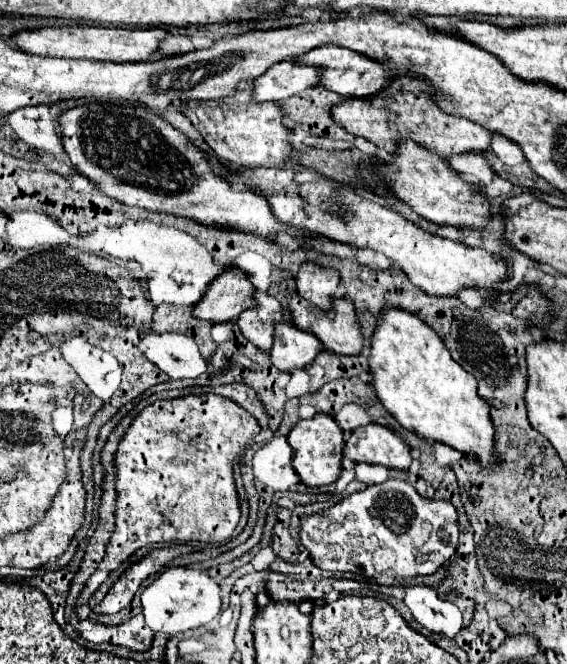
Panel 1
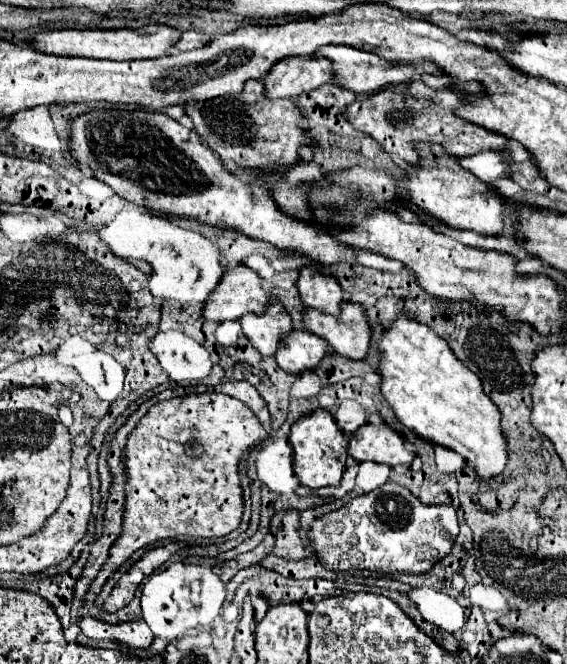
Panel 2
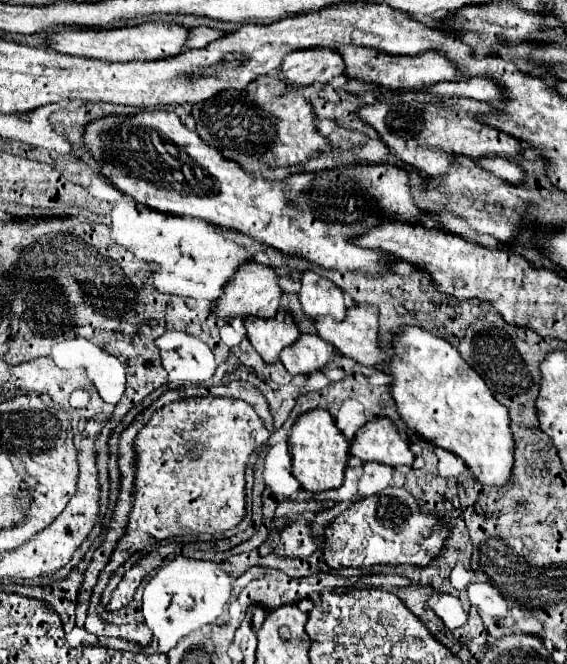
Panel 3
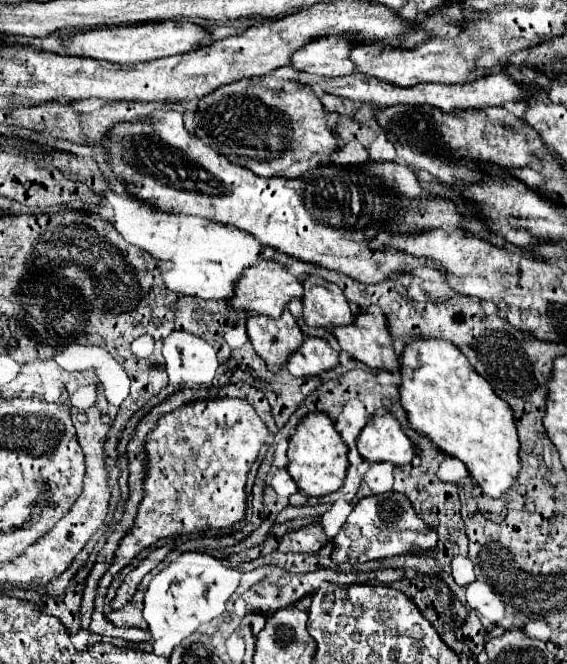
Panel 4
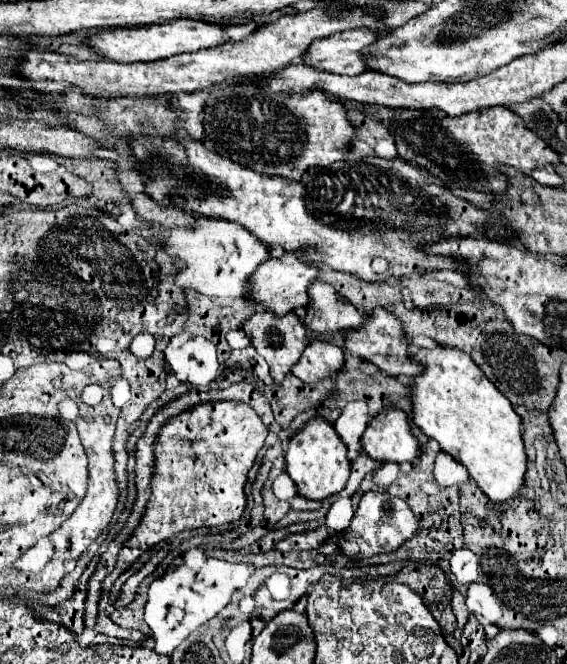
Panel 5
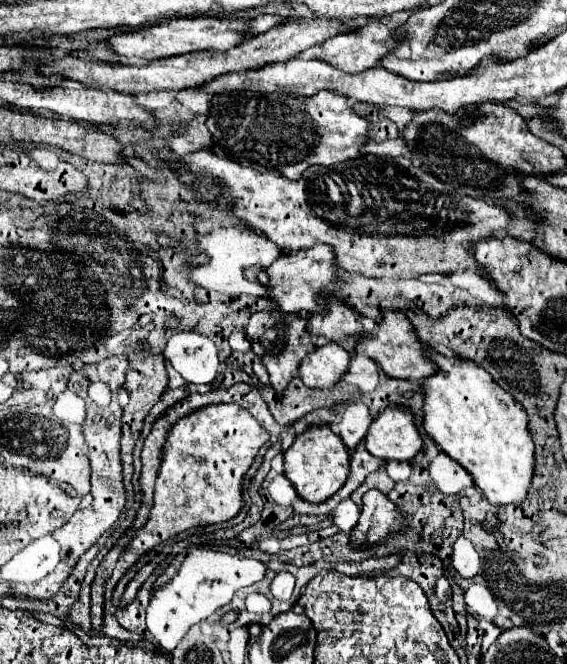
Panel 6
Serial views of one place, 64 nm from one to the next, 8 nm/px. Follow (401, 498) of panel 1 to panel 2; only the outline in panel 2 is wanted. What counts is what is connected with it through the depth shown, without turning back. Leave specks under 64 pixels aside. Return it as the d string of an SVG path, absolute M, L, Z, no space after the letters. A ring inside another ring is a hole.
M386 482L376 488L376 492L352 498L342 508L316 518L308 530L308 540L314 544L316 558L326 570L370 570L378 574L424 574L452 552L456 536L458 518L450 504L422 504L406 486L396 482Z

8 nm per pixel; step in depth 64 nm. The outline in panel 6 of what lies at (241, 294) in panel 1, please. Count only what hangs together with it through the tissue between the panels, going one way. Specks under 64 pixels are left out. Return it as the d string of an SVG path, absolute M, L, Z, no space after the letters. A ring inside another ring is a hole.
M314 244L312 248L302 248L298 252L290 252L286 256L280 256L270 266L264 268L268 274L268 298L276 304L278 312L322 312L324 308L316 302L320 292L334 284L336 280L336 264L334 264L334 252L328 244Z

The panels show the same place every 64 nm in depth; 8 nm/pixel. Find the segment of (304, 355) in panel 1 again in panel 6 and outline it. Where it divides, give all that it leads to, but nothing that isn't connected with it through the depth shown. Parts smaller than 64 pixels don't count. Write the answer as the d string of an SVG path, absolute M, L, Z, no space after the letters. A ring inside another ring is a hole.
M328 342L306 354L298 366L298 376L312 388L332 388L346 374L348 364L350 354L342 346Z

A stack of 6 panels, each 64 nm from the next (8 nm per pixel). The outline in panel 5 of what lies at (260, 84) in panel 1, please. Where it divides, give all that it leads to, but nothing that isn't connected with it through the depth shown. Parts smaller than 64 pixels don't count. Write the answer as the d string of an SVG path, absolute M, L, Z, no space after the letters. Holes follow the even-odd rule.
M358 28L314 40L304 52L304 64L322 72L356 76L366 70L364 60L360 60L360 50L368 48L376 38L366 28Z

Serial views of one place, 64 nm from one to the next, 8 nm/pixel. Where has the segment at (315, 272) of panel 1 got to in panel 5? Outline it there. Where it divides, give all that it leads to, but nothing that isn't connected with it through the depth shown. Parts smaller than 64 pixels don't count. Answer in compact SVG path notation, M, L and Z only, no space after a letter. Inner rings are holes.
M316 280L308 286L310 302L306 306L306 318L304 324L312 332L318 334L334 334L334 332L346 332L362 324L364 316L348 302L344 300L334 286L328 286L326 282Z

